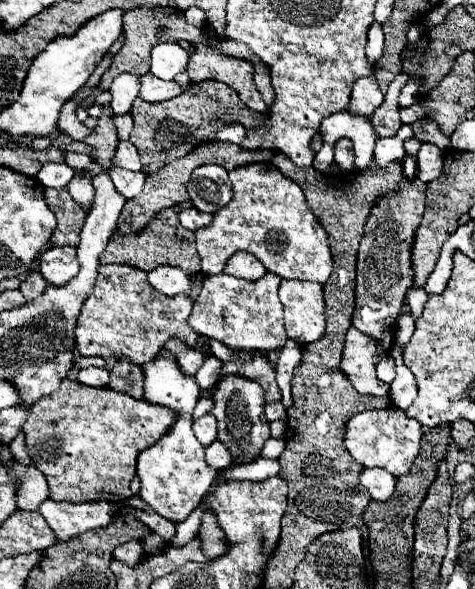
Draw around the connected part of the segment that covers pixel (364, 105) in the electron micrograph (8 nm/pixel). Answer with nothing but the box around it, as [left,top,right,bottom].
[348,75,384,117]

